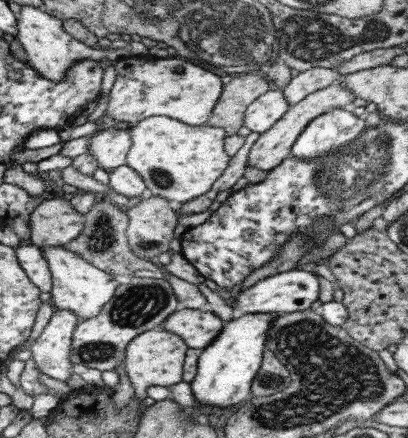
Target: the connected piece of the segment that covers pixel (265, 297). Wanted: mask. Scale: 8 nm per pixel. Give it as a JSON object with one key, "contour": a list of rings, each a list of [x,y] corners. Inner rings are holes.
{"contour":[[[298,267],[290,270],[290,272],[265,278],[245,291],[239,292],[229,307],[233,306],[233,318],[235,319],[246,313],[297,313],[309,309],[311,302],[318,300],[319,290],[318,274],[313,274],[310,267]]]}

